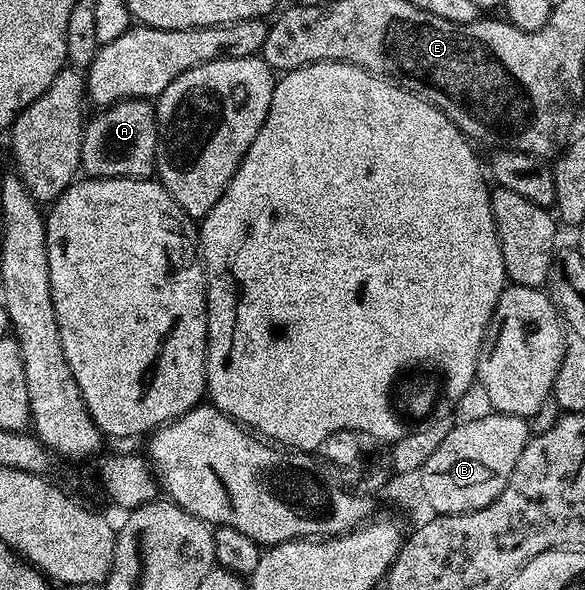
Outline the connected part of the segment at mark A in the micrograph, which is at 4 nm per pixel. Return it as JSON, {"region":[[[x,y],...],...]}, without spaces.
{"region":[[[119,100],[108,104],[95,117],[86,121],[81,142],[82,171],[91,178],[130,176],[142,180],[156,175],[155,155],[159,141],[159,123],[155,120],[155,104],[146,100]]]}

